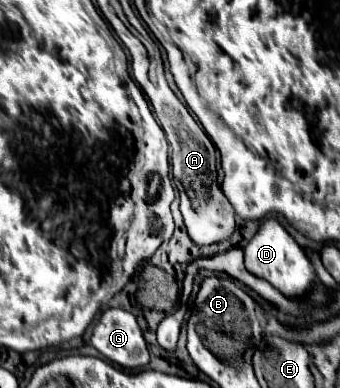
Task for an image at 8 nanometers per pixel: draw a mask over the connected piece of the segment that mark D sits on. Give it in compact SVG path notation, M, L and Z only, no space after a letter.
M267 218L259 226L257 234L245 244L245 266L255 276L265 278L271 286L275 286L287 298L295 298L303 294L317 280L317 274L309 258L305 256L303 248L289 236L289 232L275 218Z

